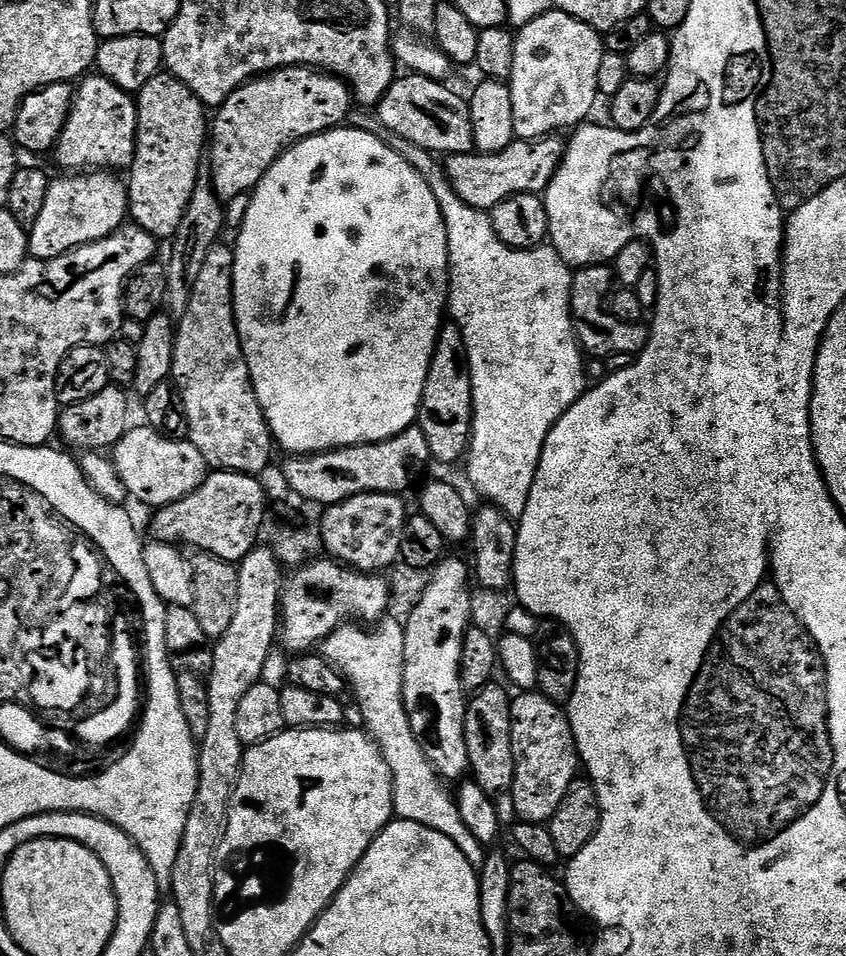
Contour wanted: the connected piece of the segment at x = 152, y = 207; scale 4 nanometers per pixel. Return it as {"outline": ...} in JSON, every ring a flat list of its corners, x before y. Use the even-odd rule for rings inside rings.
{"outline":[[171,74,150,78,135,102,136,153,126,176,128,214,131,223,164,242,178,230,182,214,186,214,186,206,190,206,190,194,194,194,196,179,202,171,200,159,206,156,210,116,206,105]]}

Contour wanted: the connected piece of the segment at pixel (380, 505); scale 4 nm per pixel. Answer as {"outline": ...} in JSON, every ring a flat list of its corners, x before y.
{"outline":[[363,492,354,498,346,498,346,502,327,505,323,509,324,517,321,518,320,526,318,526,323,551,337,563,356,571,369,574,386,571,384,569,399,561,404,524,410,515,409,509,404,509,404,499,403,495,395,492,390,494]]}

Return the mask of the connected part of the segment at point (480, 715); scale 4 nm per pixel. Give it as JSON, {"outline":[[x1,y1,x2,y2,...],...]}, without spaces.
{"outline":[[499,682,487,684,467,701,464,709,464,733,466,734,466,754,468,755,468,767,471,779,482,786,490,794,496,792,507,793,512,787,516,777,516,767,514,766,514,754,512,753,512,701,513,697,508,696,508,692]]}

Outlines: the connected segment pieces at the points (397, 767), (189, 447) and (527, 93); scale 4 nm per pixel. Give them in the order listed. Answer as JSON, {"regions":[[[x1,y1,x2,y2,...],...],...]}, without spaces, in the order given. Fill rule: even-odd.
{"regions":[[[385,618,379,624,365,630,359,623,349,622,335,628,324,640,322,655,340,671,347,687,352,688,360,703,360,716,392,775,392,811,399,819,418,822,446,834,466,854,466,858,477,870,484,865,485,845,470,834,466,822,456,809,455,799,450,798,445,785,436,774,436,768,426,758,424,745,420,743,404,709,402,698,402,674,404,673,404,624]],[[147,426,129,427,115,448,111,449,110,459,118,470,118,478,122,478,125,493,131,499,133,496,138,503,145,504,149,510,165,508,170,502,186,498,202,486,204,477,210,471,206,458,198,454,198,446,186,438,171,440]],[[549,10,534,22,515,33,514,70,510,77,512,101,514,102,514,130,517,140,542,140,559,133,559,128,575,129,585,123,598,101,598,66,606,51,601,33,588,24,583,24,565,12]]]}

